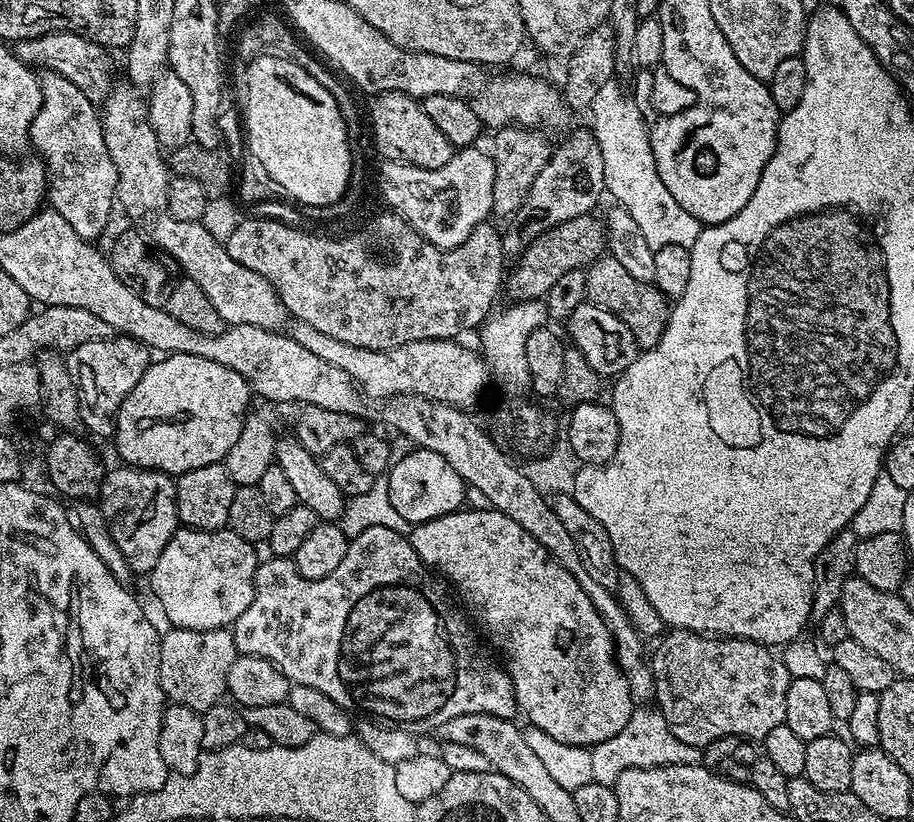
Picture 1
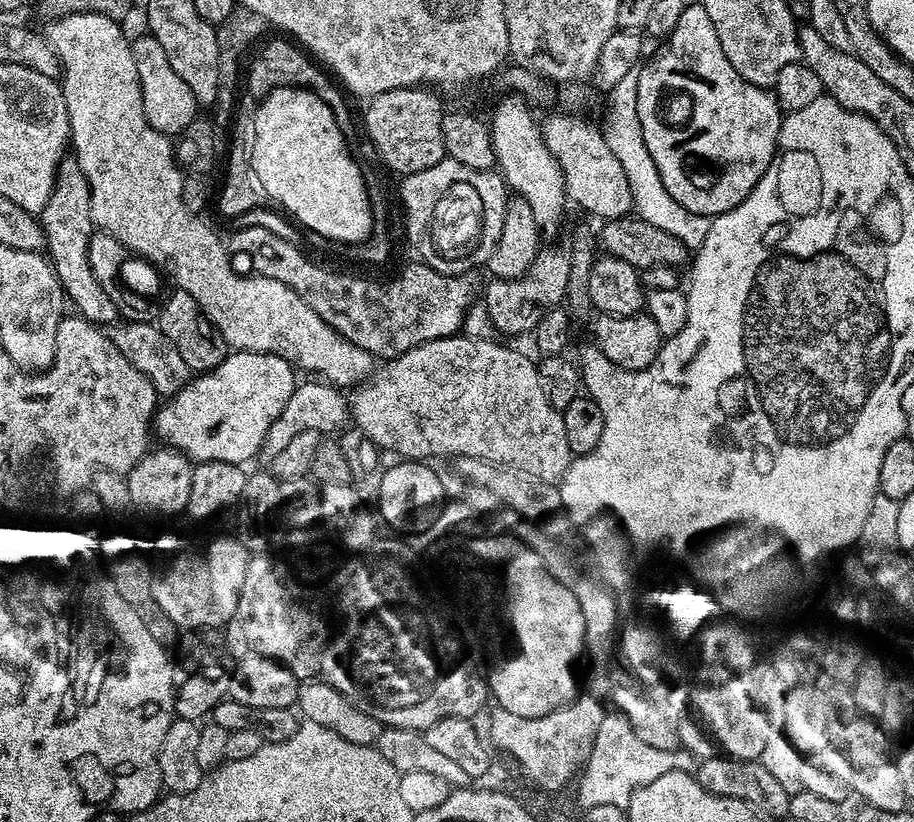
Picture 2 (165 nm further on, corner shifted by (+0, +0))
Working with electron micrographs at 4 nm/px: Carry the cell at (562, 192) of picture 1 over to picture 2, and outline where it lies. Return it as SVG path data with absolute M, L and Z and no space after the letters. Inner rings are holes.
M541 247L532 265L513 280L489 279L488 289L484 292L482 303L488 312L488 319L495 331L505 332L508 336L531 333L542 322L542 318L552 308L561 307L568 294L568 266L570 252L567 247Z

